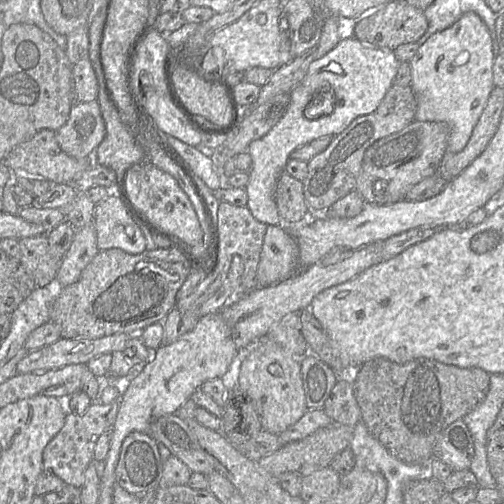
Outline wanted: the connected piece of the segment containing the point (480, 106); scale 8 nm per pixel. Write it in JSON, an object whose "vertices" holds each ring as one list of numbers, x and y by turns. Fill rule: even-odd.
{"vertices":[[475,12,464,13,452,26,431,35,409,61,411,87,417,100,415,120,449,125,447,151,460,152,467,145,495,87,494,54,488,27]]}

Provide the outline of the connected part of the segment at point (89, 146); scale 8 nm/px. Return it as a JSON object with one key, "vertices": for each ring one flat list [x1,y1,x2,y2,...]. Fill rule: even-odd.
{"vertices":[[97,100,75,102,67,122,56,131,61,149,76,158,93,156,106,134]]}

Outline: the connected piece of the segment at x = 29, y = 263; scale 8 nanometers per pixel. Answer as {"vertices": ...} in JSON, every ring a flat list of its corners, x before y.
{"vertices":[[47,234,19,239,20,262,33,278,36,287,45,287,53,283,60,266,51,254]]}

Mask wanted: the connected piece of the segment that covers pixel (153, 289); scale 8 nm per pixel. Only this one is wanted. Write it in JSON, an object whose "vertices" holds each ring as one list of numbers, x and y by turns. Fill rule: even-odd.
{"vertices":[[118,248,102,250,84,268,78,281,58,288,57,296,51,306,50,321,60,328,61,338,97,339,117,333,139,334,155,322,163,322,176,304,176,295,191,268,184,262,165,262,141,254,129,254]]}

